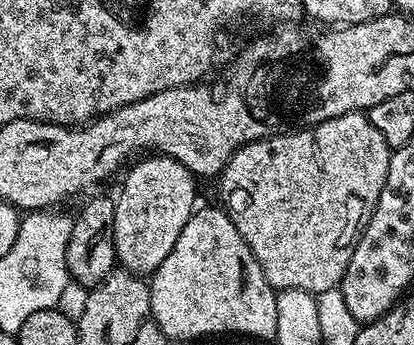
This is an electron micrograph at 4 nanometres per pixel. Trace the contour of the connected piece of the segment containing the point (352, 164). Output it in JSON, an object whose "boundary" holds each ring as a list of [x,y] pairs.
{"boundary":[[[350,111],[310,129],[292,129],[282,135],[258,139],[256,143],[246,143],[229,157],[221,172],[222,206],[237,233],[249,245],[271,287],[279,291],[301,289],[316,297],[322,291],[338,288],[353,257],[355,240],[381,197],[391,153],[385,137],[373,129],[366,114]]]}

